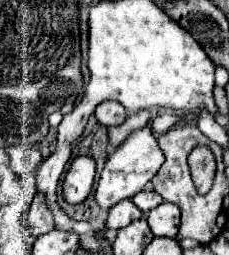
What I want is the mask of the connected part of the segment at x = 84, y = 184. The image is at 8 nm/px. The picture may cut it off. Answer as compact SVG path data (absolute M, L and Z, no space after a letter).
M75 157L63 179L65 201L71 205L85 201L85 197L91 193L93 179L95 179L93 157Z

